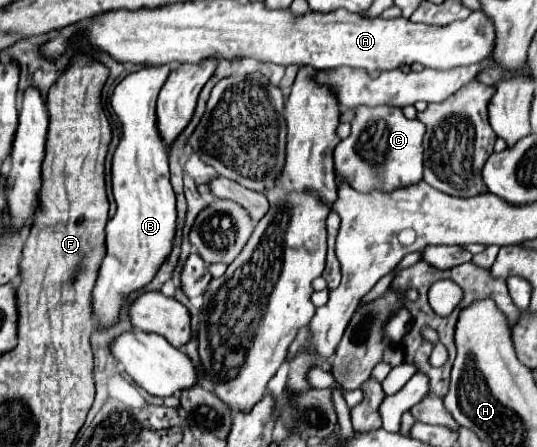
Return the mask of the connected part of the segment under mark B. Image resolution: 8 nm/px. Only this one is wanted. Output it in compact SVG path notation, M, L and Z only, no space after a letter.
M146 66L128 74L112 94L112 110L122 124L120 144L112 158L112 192L116 214L106 226L106 258L98 272L98 282L92 292L94 312L102 326L112 326L118 320L124 296L144 288L170 254L176 232L176 196L170 186L168 148L158 132L156 98L164 86L172 66Z

